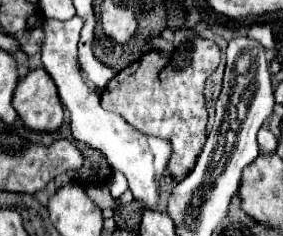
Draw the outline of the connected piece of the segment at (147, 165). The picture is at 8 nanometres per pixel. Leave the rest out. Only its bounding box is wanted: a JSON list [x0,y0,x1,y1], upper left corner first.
[41,16,171,210]

